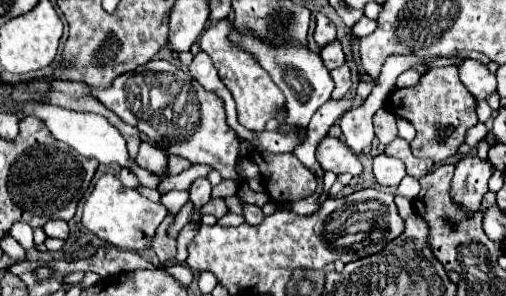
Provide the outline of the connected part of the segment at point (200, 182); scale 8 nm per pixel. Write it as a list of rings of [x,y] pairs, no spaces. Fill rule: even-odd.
[[[197,178],[195,182],[193,182],[193,186],[191,186],[191,190],[189,190],[189,194],[191,194],[191,202],[197,206],[197,208],[201,208],[203,204],[207,204],[209,200],[211,200],[211,182],[207,180],[207,178]]]

